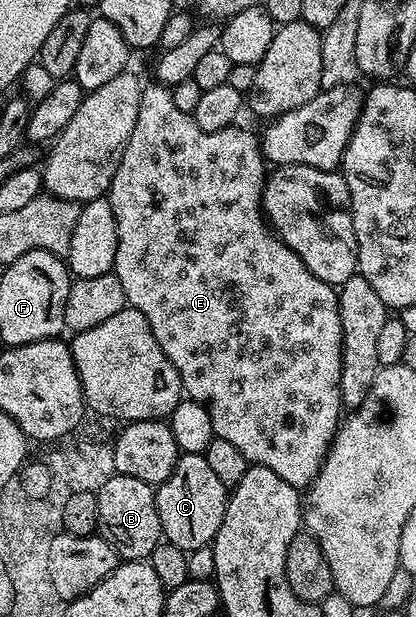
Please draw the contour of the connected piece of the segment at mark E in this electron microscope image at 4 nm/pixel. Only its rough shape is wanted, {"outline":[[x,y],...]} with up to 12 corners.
{"outline":[[149,82],[114,273],[214,436],[291,487],[342,317],[262,214],[262,143]]}

